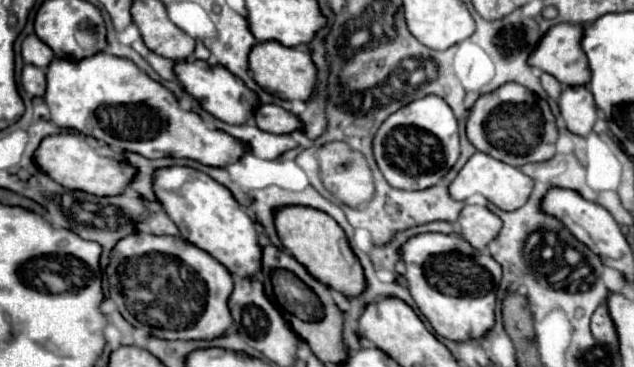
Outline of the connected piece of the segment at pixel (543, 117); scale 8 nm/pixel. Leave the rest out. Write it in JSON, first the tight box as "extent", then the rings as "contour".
{"extent":[466,82,558,166],"contour":[[[508,82],[476,100],[468,116],[466,134],[476,150],[512,166],[544,162],[556,154],[554,144],[558,138],[558,128],[548,102],[516,82]]]}

